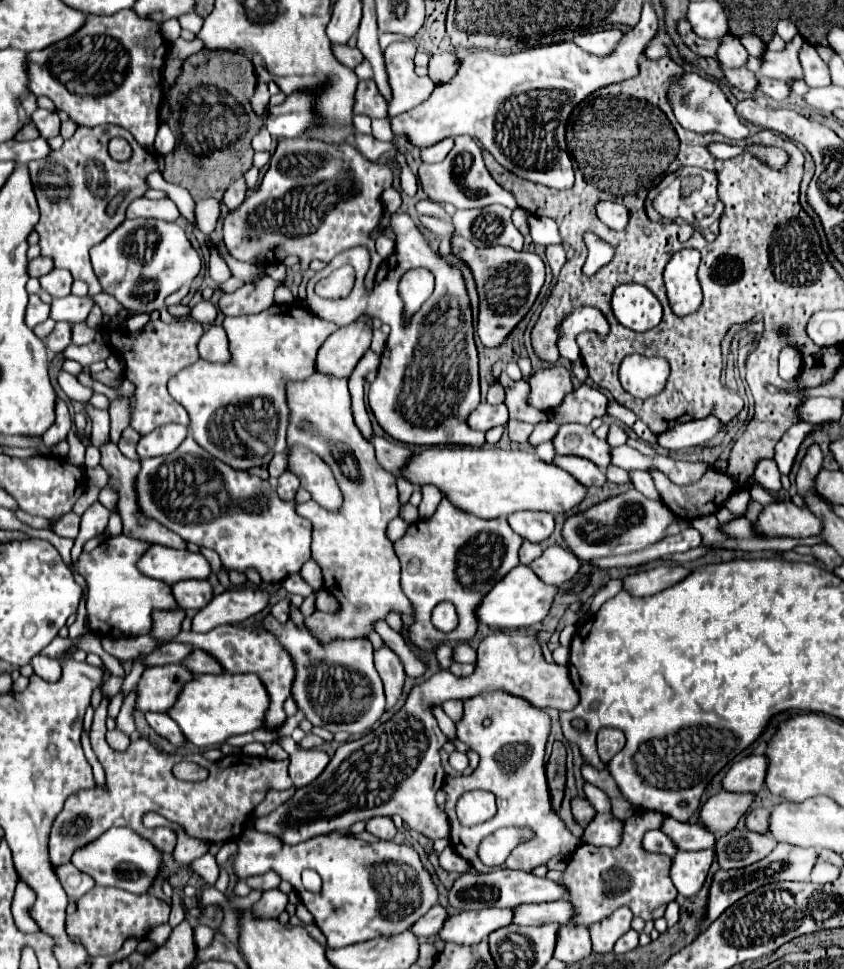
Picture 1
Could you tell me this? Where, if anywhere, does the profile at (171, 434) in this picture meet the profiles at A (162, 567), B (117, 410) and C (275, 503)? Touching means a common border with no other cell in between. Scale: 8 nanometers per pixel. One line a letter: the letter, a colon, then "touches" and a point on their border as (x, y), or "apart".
A: apart
B: apart
C: touches (166, 453)

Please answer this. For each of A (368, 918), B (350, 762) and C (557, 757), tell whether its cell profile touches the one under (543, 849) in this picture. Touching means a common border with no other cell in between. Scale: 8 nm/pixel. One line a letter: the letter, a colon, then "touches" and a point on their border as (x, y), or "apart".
A: apart
B: touches (509, 693)
C: touches (548, 790)

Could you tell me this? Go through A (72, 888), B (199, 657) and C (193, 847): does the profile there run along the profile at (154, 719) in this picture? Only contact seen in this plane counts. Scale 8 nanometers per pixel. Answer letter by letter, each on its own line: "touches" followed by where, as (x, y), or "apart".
A: apart
B: apart
C: apart

